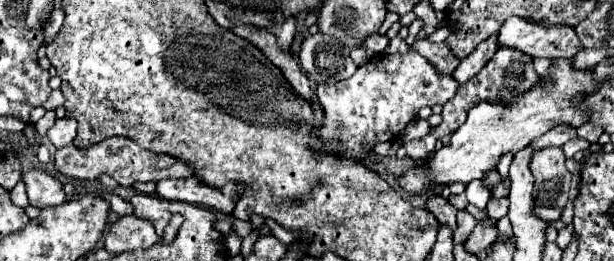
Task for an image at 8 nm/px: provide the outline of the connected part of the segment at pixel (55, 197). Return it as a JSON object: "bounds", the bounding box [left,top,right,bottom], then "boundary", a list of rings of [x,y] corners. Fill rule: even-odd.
{"bounds":[22,167,66,209],"boundary":[[[30,167],[24,171],[22,179],[26,183],[30,205],[44,209],[50,205],[62,205],[66,201],[62,183],[56,177],[48,175],[44,169]]]}

